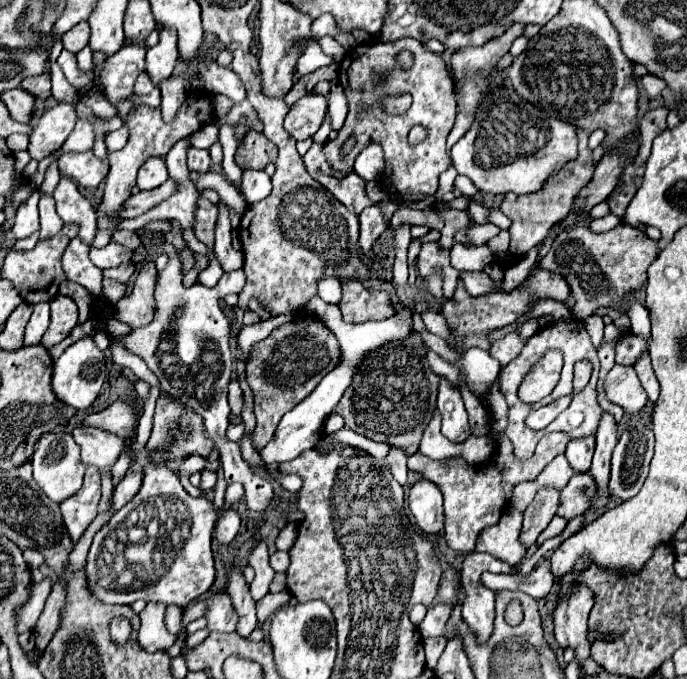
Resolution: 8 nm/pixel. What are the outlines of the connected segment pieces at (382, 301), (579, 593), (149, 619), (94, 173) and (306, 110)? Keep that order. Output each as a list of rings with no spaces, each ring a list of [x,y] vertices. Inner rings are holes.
[[[360,280],[342,282],[342,298],[338,302],[344,322],[360,324],[366,320],[386,320],[394,316],[392,296],[388,292],[376,292],[362,288]]]
[[[578,584],[570,588],[570,594],[558,602],[554,610],[554,634],[562,648],[576,648],[576,660],[582,662],[590,656],[590,644],[586,640],[586,622],[592,610],[594,596],[588,586]]]
[[[148,602],[146,608],[138,614],[140,616],[140,630],[138,630],[138,644],[146,648],[146,652],[166,650],[176,644],[178,636],[170,634],[164,624],[164,610],[166,604]]]
[[[68,152],[58,158],[60,174],[74,180],[84,188],[96,188],[107,176],[109,171],[108,160],[94,158],[92,152]]]
[[[320,94],[304,96],[294,106],[290,106],[290,112],[286,114],[284,120],[284,128],[296,140],[308,140],[322,126],[326,110],[328,110],[328,102],[324,96]]]

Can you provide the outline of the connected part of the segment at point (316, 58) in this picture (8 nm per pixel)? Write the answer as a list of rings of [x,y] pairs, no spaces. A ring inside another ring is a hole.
[[[308,42],[308,46],[304,46],[304,48],[306,50],[304,50],[304,54],[300,56],[300,62],[298,62],[298,74],[300,76],[310,74],[310,72],[314,72],[314,70],[318,70],[322,66],[328,66],[328,64],[336,62],[334,58],[326,56],[324,52],[320,52],[320,48],[316,44],[310,44]]]

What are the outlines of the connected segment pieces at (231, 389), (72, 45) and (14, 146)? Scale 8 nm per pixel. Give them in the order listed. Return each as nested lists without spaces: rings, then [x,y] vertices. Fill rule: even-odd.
[[[230,382],[228,386],[228,404],[230,404],[231,412],[240,415],[243,407],[242,390],[238,386],[238,382]]]
[[[88,22],[76,24],[72,30],[68,30],[62,36],[62,44],[70,52],[78,52],[80,48],[84,48],[88,44],[88,40],[90,40],[90,26],[88,26]]]
[[[12,134],[6,142],[8,142],[8,148],[10,148],[12,152],[26,150],[26,146],[28,146],[28,138],[26,138],[24,134]]]

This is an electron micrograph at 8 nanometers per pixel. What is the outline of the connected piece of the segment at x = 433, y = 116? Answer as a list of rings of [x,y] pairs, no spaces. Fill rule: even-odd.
[[[400,38],[396,42],[360,44],[344,54],[340,68],[348,76],[348,86],[344,90],[348,98],[348,114],[337,137],[324,145],[323,152],[327,162],[334,170],[348,172],[356,156],[370,142],[378,142],[382,144],[384,156],[386,156],[384,184],[392,196],[402,198],[404,194],[418,194],[418,192],[434,194],[438,190],[438,174],[450,168],[450,158],[446,154],[446,138],[456,118],[454,80],[442,56],[430,52],[422,42],[414,38]],[[398,50],[410,50],[414,56],[414,64],[408,70],[396,62]],[[378,72],[388,72],[386,84],[372,82],[374,80],[372,76],[378,76]],[[400,94],[410,94],[412,106],[408,108],[408,112],[400,116],[386,116],[386,112],[380,108],[380,100],[384,96],[400,96]],[[345,126],[352,126],[352,128],[345,128]],[[414,126],[424,126],[428,132],[426,140],[418,146],[408,144],[408,132]],[[350,136],[356,138],[356,144],[350,150],[350,154],[344,157],[340,153],[340,148]]]

